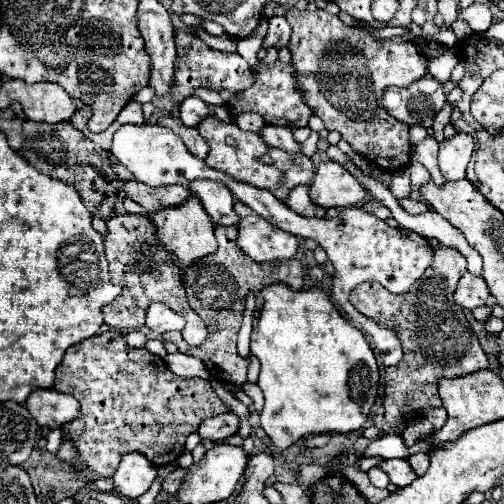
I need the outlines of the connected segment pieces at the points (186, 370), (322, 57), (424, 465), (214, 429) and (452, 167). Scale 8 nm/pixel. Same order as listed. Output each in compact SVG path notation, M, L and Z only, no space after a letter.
M172 353L166 357L166 365L168 369L182 377L182 379L190 379L190 377L200 377L200 379L210 379L208 369L204 367L204 363L196 357L184 355L184 353Z
M288 9L286 21L292 27L288 49L292 53L296 87L302 91L304 103L324 121L326 129L338 131L356 153L370 161L396 159L398 163L376 165L384 171L402 171L411 157L408 127L388 115L382 107L382 93L390 85L408 87L412 81L428 75L428 59L422 51L406 37L378 39L370 31L348 27L336 15L320 9Z
M414 453L414 455L408 457L408 463L414 469L414 473L418 477L422 477L426 473L426 469L428 469L428 453Z
M234 413L232 415L216 415L214 419L204 419L202 421L202 425L198 429L198 435L202 439L222 443L228 437L238 433L238 425L240 425L240 419Z
M456 133L454 139L440 143L438 165L446 181L460 181L466 177L466 167L472 151L474 151L474 141L470 139L470 135Z

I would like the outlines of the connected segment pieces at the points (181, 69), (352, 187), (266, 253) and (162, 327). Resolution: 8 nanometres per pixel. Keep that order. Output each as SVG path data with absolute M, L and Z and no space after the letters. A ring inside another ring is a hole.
M179 29L174 30L176 45L177 45L177 60L175 63L175 79L171 88L172 101L174 101L174 107L172 107L172 117L178 117L180 113L180 103L194 95L194 89L198 87L206 87L206 89L212 89L212 91L234 91L234 93L240 93L240 91L246 91L252 87L254 83L254 77L252 77L252 71L250 71L250 65L246 63L244 57L240 57L238 53L222 53L222 51L216 51L212 47L208 47L204 41L200 41L200 37L188 30Z
M326 161L318 167L314 177L314 187L310 185L310 199L324 207L350 207L362 201L366 195L364 187L336 161ZM332 167L332 169L330 169Z
M236 201L234 209L240 217L236 245L250 259L256 263L266 263L276 259L292 259L296 255L298 239L292 233L280 231L240 201Z
M152 303L148 307L148 313L146 313L146 327L152 329L154 333L158 335L164 335L166 331L182 331L186 325L186 321L174 313L172 309L168 309L166 305L162 303Z

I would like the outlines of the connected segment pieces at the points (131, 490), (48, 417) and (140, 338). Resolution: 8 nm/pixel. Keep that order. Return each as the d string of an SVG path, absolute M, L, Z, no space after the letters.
M128 453L122 457L120 467L113 476L114 490L128 499L144 495L156 477L156 467L144 459L140 453Z
M36 389L36 391L32 391L32 395L26 401L26 409L30 411L30 415L36 419L36 423L40 427L60 429L64 423L70 423L76 419L80 405L72 395L60 395L60 391L54 391L54 389Z
M134 330L131 332L128 332L125 334L125 339L128 345L134 348L143 348L145 347L145 344L148 340L146 335L139 331L139 330Z

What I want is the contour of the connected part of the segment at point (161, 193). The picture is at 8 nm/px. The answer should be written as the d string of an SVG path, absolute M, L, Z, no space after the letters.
M126 181L124 191L130 199L134 199L138 205L148 209L150 213L156 213L166 207L178 207L182 205L190 193L182 185L168 185L168 187L148 187L138 181Z

